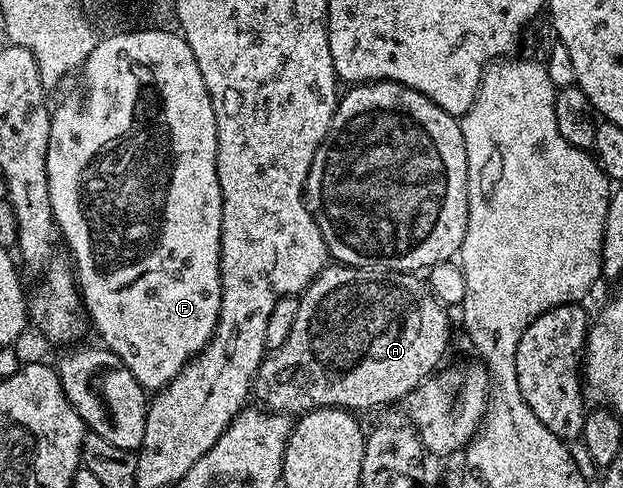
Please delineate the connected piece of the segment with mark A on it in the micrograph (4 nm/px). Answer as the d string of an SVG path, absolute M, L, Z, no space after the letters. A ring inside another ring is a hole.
M340 264L326 265L325 269L315 276L315 280L305 289L299 298L299 312L295 316L295 324L291 324L291 336L279 344L279 348L268 351L261 359L261 365L257 368L257 375L253 377L252 393L262 407L278 414L300 416L309 413L310 410L321 410L324 406L337 406L341 410L350 412L362 412L361 410L373 410L376 406L385 406L388 402L397 402L408 399L411 391L420 386L426 378L430 377L438 369L441 356L449 344L449 318L446 307L442 306L430 291L424 281L421 282L416 273L407 274L376 274L359 268L351 268Z

